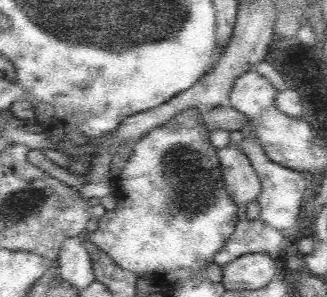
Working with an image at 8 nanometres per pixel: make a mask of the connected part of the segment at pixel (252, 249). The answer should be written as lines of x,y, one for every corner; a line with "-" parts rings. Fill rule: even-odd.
245,217
237,223
229,243
215,255
215,263
225,267
231,259
243,253
269,253
273,259
277,259
277,255
283,251
283,245
287,245
289,241
289,237
285,237
279,229
267,225
261,217
255,221
249,221

